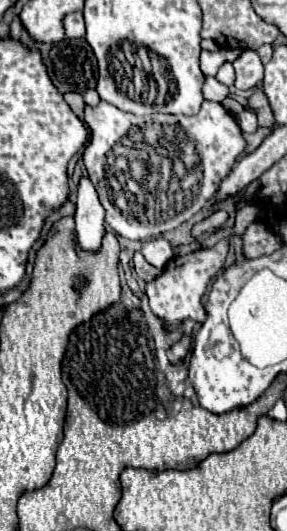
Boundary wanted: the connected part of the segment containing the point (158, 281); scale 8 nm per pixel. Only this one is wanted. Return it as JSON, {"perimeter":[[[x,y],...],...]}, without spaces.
{"perimeter":[[[222,239],[210,249],[198,249],[194,253],[178,255],[174,259],[170,259],[166,263],[166,269],[162,269],[162,273],[154,281],[146,283],[146,295],[150,301],[150,309],[156,317],[160,317],[164,321],[164,327],[168,331],[176,329],[186,319],[192,319],[192,321],[206,319],[206,311],[202,307],[202,295],[206,293],[206,289],[208,289],[210,281],[216,277],[216,273],[224,267],[226,255],[228,255],[228,239]]]}

